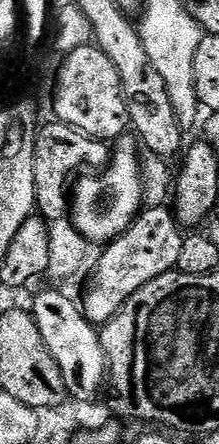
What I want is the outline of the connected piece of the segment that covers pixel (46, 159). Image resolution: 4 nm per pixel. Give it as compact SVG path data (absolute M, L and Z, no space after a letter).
M57 119L51 120L51 125L46 125L37 130L34 138L34 162L32 163L32 175L34 176L34 204L37 216L47 223L54 221L66 221L68 217L68 186L72 179L77 178L83 171L101 171L109 164L112 149L105 141L98 141L87 133L81 133L71 125L65 125Z

